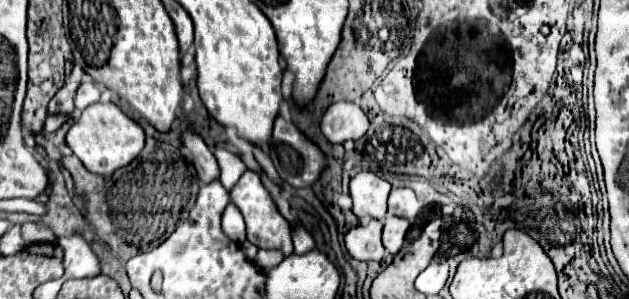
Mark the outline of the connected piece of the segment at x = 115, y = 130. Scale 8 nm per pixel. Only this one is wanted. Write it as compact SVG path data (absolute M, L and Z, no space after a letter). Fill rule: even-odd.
M93 103L71 125L65 143L79 157L87 171L101 177L111 177L115 169L129 165L141 153L145 147L145 131L115 103Z

